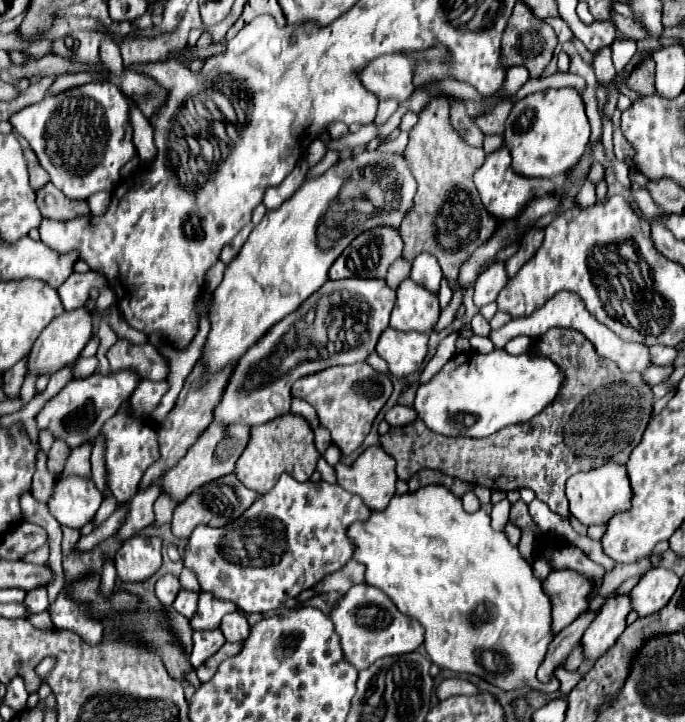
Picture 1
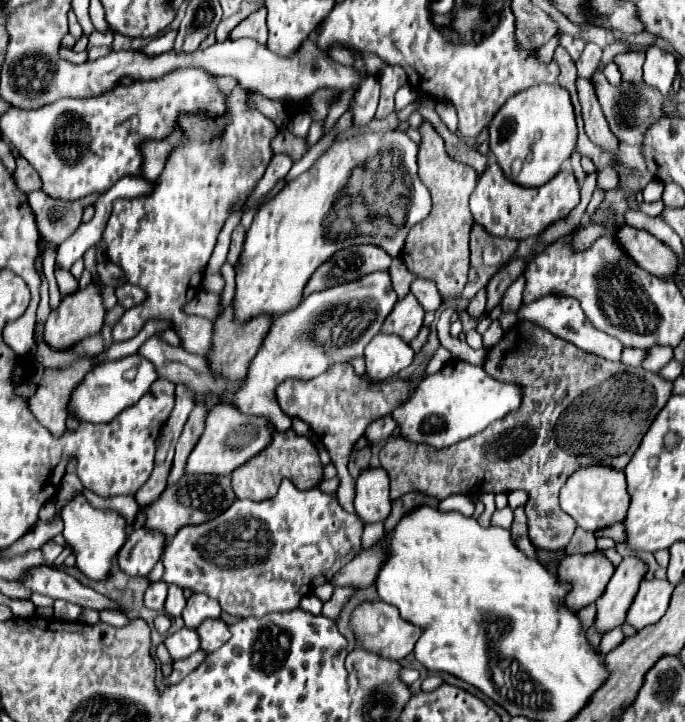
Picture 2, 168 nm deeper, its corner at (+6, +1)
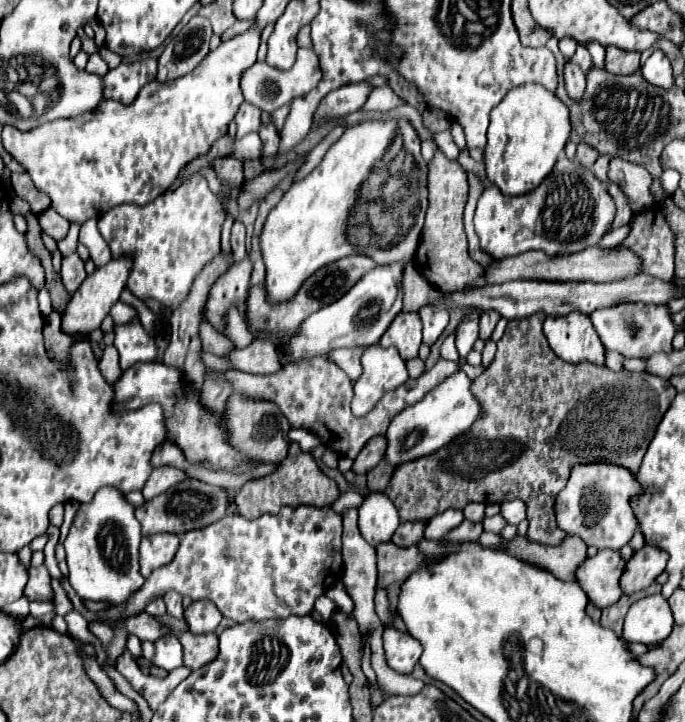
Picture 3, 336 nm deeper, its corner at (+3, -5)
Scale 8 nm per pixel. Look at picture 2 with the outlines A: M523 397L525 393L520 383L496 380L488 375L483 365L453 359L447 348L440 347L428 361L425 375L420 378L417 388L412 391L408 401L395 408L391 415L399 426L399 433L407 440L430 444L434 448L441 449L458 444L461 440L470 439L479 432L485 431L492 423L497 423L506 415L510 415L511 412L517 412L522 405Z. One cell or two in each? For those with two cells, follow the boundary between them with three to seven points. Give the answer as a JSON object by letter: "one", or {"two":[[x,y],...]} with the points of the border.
{"A":{"two":[[452,359],[436,371],[425,375]]}}

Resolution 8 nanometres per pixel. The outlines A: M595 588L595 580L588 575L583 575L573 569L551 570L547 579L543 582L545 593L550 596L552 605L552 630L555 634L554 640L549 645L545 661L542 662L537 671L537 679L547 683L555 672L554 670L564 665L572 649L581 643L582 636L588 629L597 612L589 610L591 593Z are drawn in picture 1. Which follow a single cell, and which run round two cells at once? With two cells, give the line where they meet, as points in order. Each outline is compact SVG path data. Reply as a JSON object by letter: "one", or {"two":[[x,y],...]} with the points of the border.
{"A":{"two":[[588,610],[586,609],[555,634]]}}

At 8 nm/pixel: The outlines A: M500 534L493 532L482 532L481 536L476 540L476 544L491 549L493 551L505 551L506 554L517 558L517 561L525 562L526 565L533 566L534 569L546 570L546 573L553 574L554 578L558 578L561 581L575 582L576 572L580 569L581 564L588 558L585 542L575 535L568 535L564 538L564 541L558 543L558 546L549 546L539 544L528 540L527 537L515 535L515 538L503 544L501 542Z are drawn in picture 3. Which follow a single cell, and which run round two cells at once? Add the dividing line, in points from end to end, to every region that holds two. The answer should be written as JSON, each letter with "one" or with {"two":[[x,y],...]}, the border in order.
{"A":"one"}

